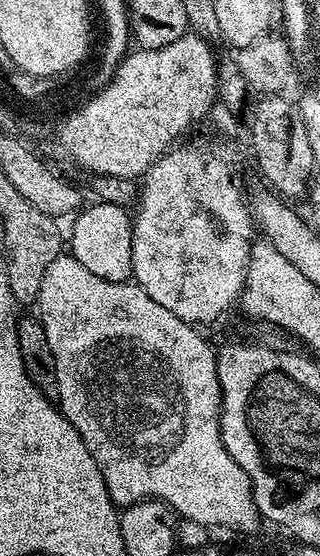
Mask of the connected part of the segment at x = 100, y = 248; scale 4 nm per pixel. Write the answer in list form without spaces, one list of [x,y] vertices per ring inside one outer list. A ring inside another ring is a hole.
[[[102,201],[82,208],[72,218],[72,221],[72,257],[79,263],[83,263],[83,267],[87,267],[87,271],[91,271],[91,275],[99,275],[99,279],[129,281],[133,275],[133,264],[131,263],[133,223],[130,214],[124,208]]]

